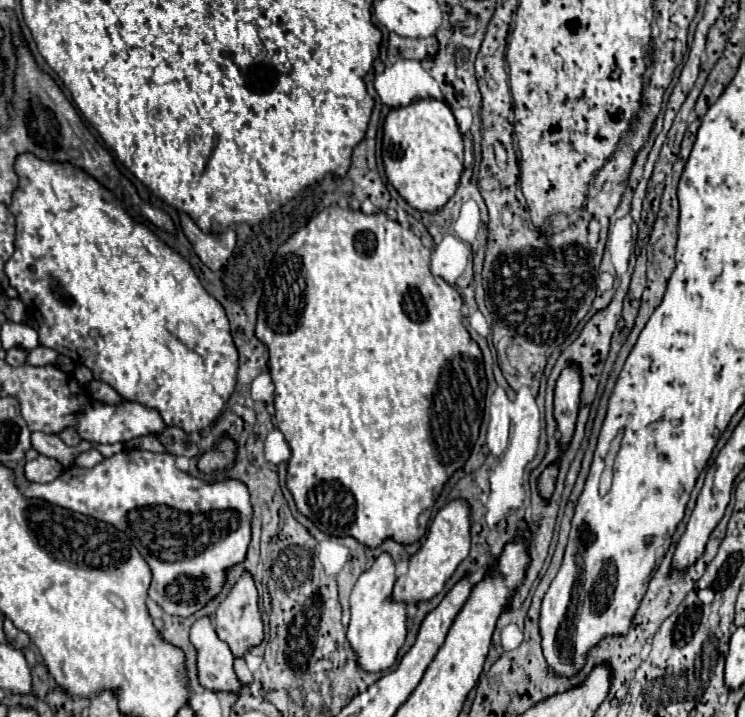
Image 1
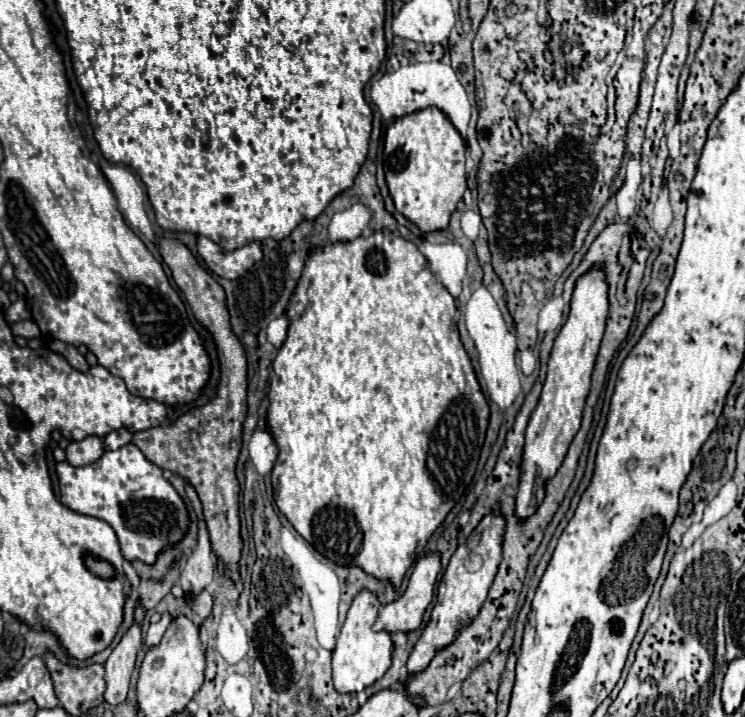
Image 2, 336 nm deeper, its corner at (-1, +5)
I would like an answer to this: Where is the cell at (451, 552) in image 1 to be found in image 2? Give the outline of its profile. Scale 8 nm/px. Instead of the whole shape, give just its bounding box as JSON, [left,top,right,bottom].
[376,553,442,633]

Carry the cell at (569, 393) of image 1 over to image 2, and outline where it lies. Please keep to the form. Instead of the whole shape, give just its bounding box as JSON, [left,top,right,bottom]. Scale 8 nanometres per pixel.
[516,269,608,521]

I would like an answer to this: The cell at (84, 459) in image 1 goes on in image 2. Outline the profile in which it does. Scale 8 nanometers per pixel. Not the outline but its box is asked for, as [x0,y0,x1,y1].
[104,429,132,451]

